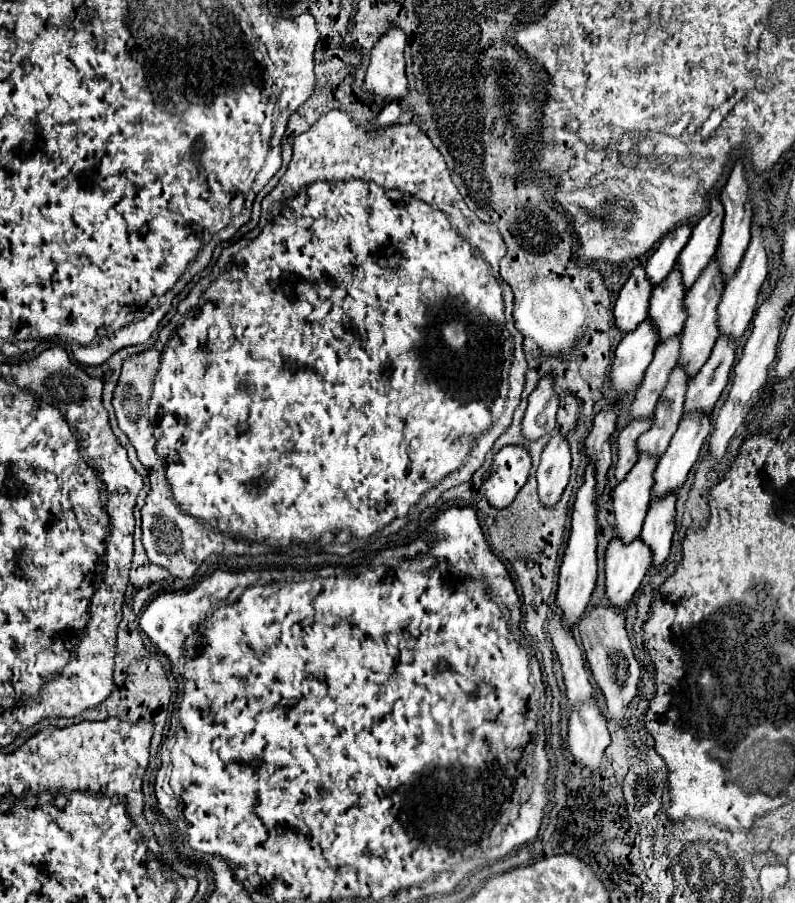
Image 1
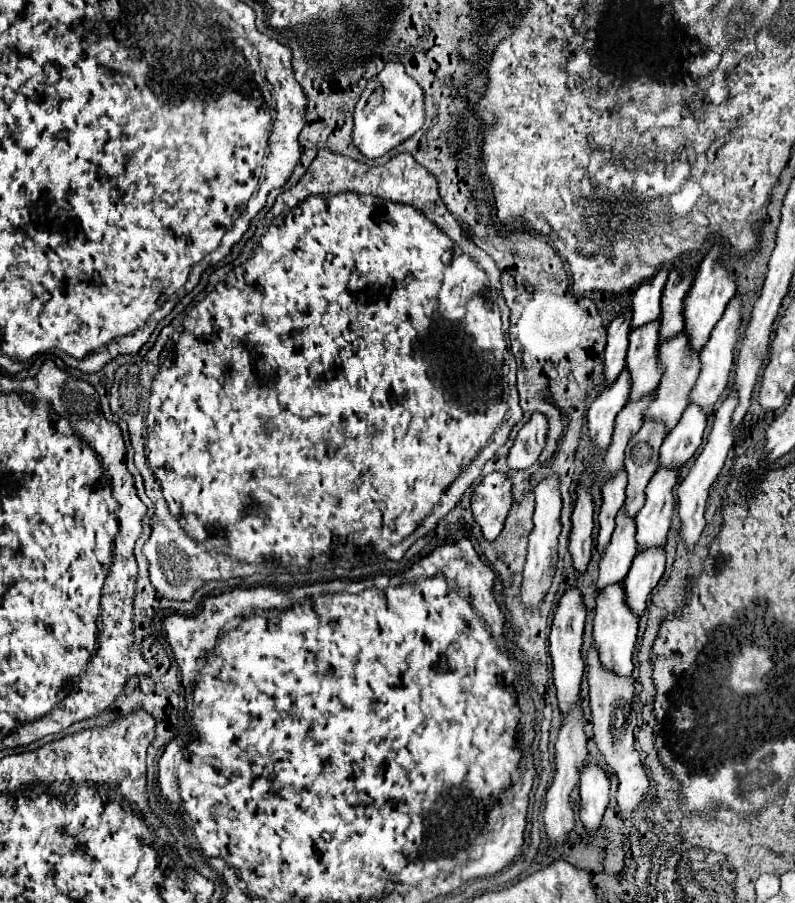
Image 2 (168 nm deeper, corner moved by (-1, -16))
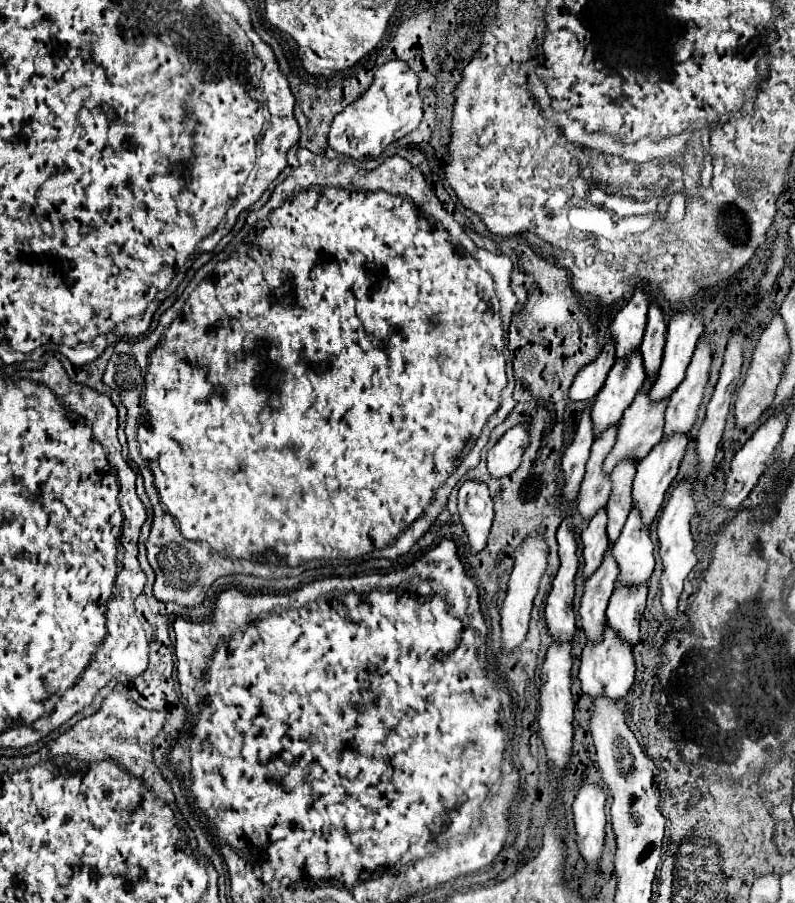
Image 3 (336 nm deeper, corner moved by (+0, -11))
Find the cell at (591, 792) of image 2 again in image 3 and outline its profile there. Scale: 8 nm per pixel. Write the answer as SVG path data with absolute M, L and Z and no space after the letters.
M597 783L581 785L575 803L575 831L577 831L577 845L587 861L589 867L595 867L599 855L603 851L605 839L605 791Z

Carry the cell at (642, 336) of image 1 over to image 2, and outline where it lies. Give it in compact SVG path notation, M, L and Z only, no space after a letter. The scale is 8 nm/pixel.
M624 370L618 380L608 386L588 408L586 424L588 424L588 436L596 444L598 450L608 448L610 436L614 432L614 420L616 414L626 406L630 394L630 374Z

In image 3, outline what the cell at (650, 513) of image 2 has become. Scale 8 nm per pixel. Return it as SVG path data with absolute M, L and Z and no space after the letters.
M633 509L629 519L615 541L613 555L619 563L619 583L645 583L655 567L655 543L651 541L649 527L641 521L641 511Z

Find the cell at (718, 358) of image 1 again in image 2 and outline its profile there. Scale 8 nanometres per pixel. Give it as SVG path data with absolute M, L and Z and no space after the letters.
M690 404L676 428L664 438L660 448L660 466L658 468L682 468L702 444L702 434L706 428L706 412Z

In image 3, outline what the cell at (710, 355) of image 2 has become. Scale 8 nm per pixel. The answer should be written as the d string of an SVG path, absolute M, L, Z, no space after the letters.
M705 337L699 341L695 349L691 365L687 367L685 379L671 395L671 401L665 411L665 437L673 433L687 433L697 421L697 411L709 381L711 363L713 363L713 353Z

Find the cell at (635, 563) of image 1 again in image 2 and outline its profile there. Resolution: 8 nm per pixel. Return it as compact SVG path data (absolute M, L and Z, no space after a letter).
M614 584L604 588L604 592L596 598L596 610L594 610L594 646L598 650L598 658L602 666L608 672L614 672L618 676L630 676L632 674L632 652L636 646L636 634L638 634L638 618L626 608L626 596L622 584Z

